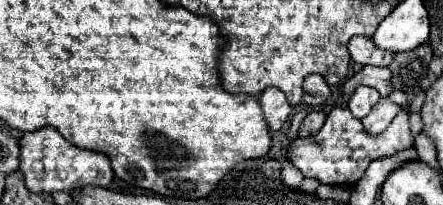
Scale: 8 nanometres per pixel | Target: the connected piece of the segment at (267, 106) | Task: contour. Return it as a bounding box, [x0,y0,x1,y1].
[259,86,291,132]

